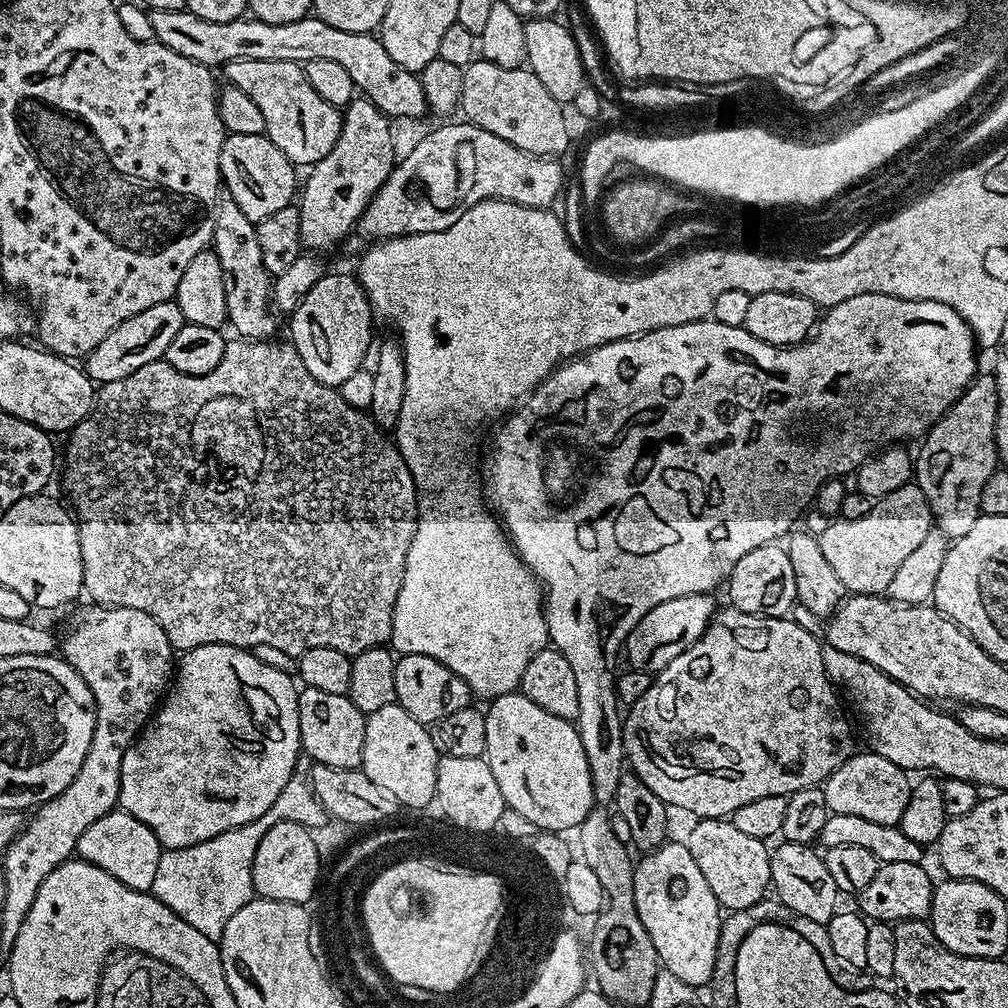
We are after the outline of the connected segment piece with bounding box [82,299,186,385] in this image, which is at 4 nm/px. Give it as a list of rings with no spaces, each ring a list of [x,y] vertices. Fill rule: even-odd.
[[[175,299],[158,302],[158,306],[150,306],[150,310],[142,310],[142,314],[134,314],[134,318],[126,318],[126,322],[114,326],[114,330],[110,330],[110,334],[106,334],[106,338],[102,338],[102,342],[98,342],[98,346],[83,361],[82,368],[97,385],[118,382],[118,378],[126,378],[142,370],[142,366],[164,359],[170,342],[174,342],[185,322]]]

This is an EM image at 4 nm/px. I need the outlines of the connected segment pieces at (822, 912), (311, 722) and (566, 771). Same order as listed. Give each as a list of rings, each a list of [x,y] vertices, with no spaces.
[[[780,842],[770,852],[770,874],[772,875],[771,891],[775,899],[782,901],[794,914],[810,918],[810,922],[827,925],[828,920],[838,910],[838,893],[834,886],[834,877],[826,870],[823,855],[815,847],[807,844],[789,844]]]
[[[305,687],[298,696],[300,702],[300,746],[305,757],[326,767],[359,769],[364,763],[362,750],[366,742],[366,714],[354,706],[347,694],[329,694],[327,690]]]
[[[520,690],[496,697],[487,707],[484,712],[484,756],[490,770],[494,770],[494,779],[498,781],[498,790],[502,790],[505,805],[522,814],[523,818],[528,818],[539,830],[564,834],[567,828],[579,829],[580,823],[588,817],[594,801],[586,754],[580,745],[575,723],[550,714]]]

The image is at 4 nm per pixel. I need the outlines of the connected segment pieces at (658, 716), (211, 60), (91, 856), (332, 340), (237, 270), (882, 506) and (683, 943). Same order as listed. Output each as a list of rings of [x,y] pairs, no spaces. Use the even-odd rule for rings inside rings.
[[[724,606],[713,616],[712,623],[704,631],[702,638],[682,650],[682,654],[678,654],[678,658],[671,660],[662,671],[655,673],[649,689],[638,698],[636,704],[627,709],[622,720],[626,764],[639,780],[646,782],[646,786],[650,786],[654,794],[658,794],[663,804],[673,809],[681,808],[684,812],[693,812],[693,817],[705,820],[728,818],[734,810],[738,810],[738,806],[746,806],[746,802],[771,796],[789,797],[803,788],[823,785],[835,768],[842,766],[842,762],[854,755],[852,728],[844,717],[840,700],[842,701],[842,696],[837,685],[830,682],[826,666],[822,666],[821,641],[816,641],[802,625],[795,624],[792,618],[746,614],[737,608]]]
[[[151,10],[148,13],[150,22],[154,22],[154,34],[160,44],[165,44],[174,54],[182,54],[182,58],[190,58],[199,64],[209,66],[223,66],[231,60],[257,60],[258,62],[294,62],[305,65],[314,58],[327,58],[330,62],[339,62],[354,78],[357,89],[374,106],[378,106],[381,112],[389,118],[401,116],[404,120],[416,120],[420,115],[428,112],[426,94],[422,94],[422,82],[419,75],[394,62],[390,54],[386,54],[386,46],[375,35],[367,32],[351,32],[350,30],[338,30],[330,26],[330,22],[322,22],[319,16],[309,14],[294,22],[285,24],[271,24],[255,18],[241,18],[234,22],[206,22],[206,18],[198,18],[198,14],[187,10]]]
[[[113,810],[102,814],[98,822],[82,830],[82,838],[78,838],[76,843],[75,855],[106,870],[106,874],[114,874],[114,878],[118,878],[118,882],[122,882],[127,888],[151,892],[154,874],[158,874],[161,851],[158,838],[154,838],[154,830],[150,830],[146,822],[138,822],[138,818],[123,810]]]
[[[329,271],[314,286],[310,294],[302,298],[302,306],[290,313],[292,336],[290,342],[298,350],[298,358],[326,386],[339,389],[350,374],[365,367],[364,359],[369,359],[372,344],[372,320],[374,313],[364,287],[355,275],[343,276],[340,272]]]
[[[221,195],[219,204],[216,205],[216,221],[212,235],[211,251],[215,252],[218,262],[222,265],[222,286],[226,286],[226,310],[228,311],[227,323],[237,337],[246,340],[272,340],[276,332],[276,319],[278,313],[272,303],[273,277],[268,275],[266,262],[262,262],[262,246],[258,246],[256,225],[242,210],[238,210],[238,202],[230,195]]]
[[[915,483],[894,490],[894,494],[873,503],[870,514],[862,518],[833,519],[819,536],[822,555],[833,568],[845,593],[858,596],[879,596],[887,593],[894,573],[904,559],[922,543],[922,538],[934,527],[932,511]]]
[[[665,842],[659,848],[641,855],[635,861],[632,877],[636,913],[642,926],[646,926],[646,934],[650,934],[650,942],[654,942],[657,961],[664,970],[682,978],[682,982],[689,984],[693,990],[703,989],[710,982],[714,972],[722,909],[718,898],[714,898],[714,890],[710,890],[706,878],[702,878],[702,870],[698,870],[698,865],[694,863],[687,843]]]

